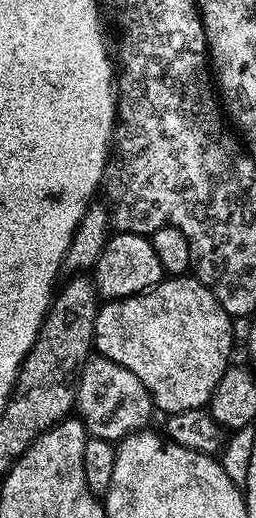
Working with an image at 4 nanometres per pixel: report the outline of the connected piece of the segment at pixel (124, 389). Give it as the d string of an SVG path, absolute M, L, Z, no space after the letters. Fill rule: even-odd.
M98 354L88 356L83 369L79 371L75 408L78 419L82 420L90 435L112 442L122 440L130 432L146 429L147 419L153 413L151 396L145 390L141 378L125 370L125 366Z

